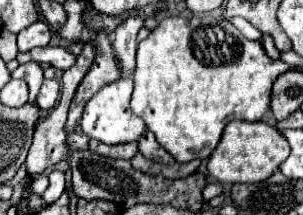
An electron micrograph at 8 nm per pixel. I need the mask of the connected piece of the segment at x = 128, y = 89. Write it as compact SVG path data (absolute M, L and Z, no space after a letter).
M119 78L107 86L103 86L95 96L89 98L83 110L81 118L81 132L89 138L95 138L105 144L123 144L123 142L133 142L145 132L145 122L135 116L129 108L129 98L133 92L133 80L131 78Z

